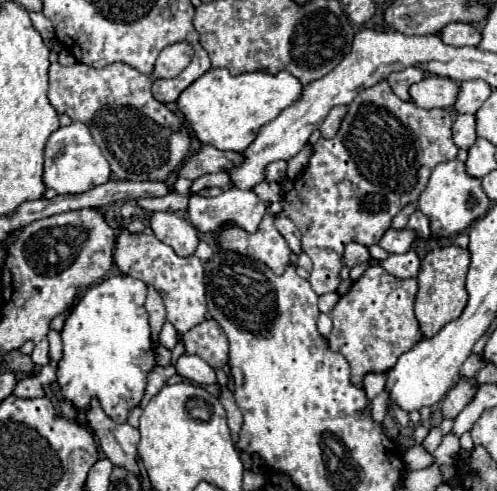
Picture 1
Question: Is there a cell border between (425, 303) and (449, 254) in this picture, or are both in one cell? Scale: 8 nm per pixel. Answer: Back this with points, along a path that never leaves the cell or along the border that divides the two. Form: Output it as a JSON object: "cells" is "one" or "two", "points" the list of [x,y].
{"cells":"one","points":[[425,263]]}

